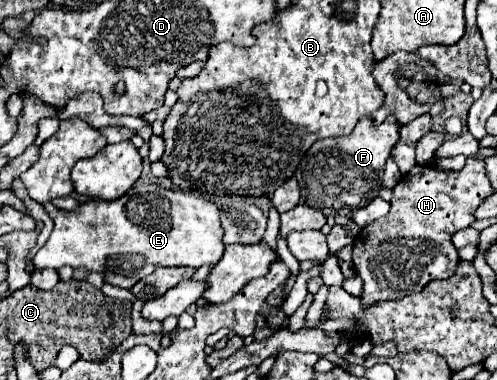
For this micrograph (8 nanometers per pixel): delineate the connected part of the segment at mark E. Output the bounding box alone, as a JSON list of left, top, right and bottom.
[32,184,224,288]

